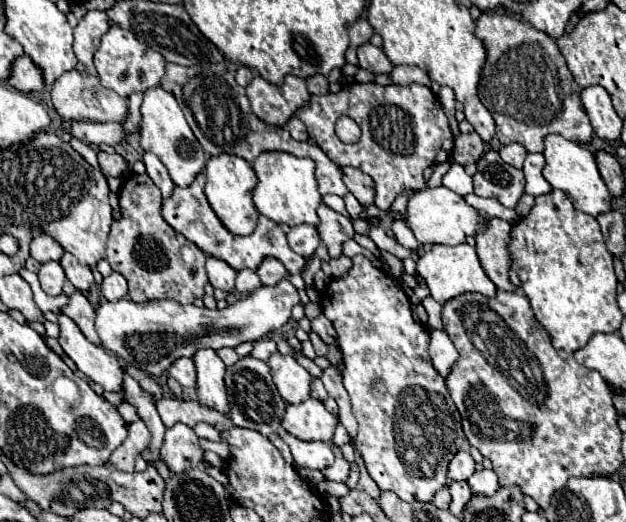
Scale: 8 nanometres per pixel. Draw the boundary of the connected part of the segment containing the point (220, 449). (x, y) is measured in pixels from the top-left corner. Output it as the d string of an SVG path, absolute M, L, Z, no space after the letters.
M199 438L200 446L203 450L209 450L221 457L221 459L226 462L231 454L230 447L227 443L221 442L212 442L204 438Z

